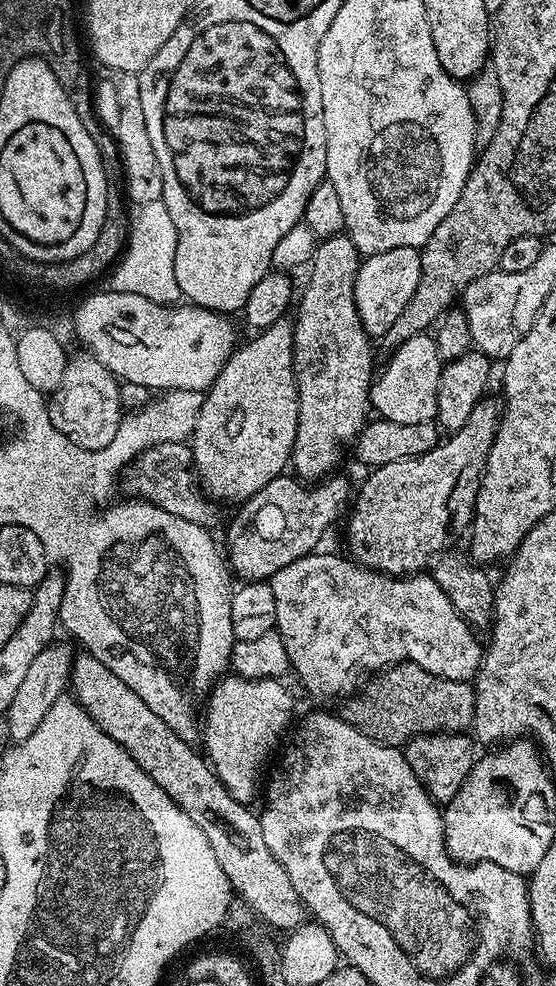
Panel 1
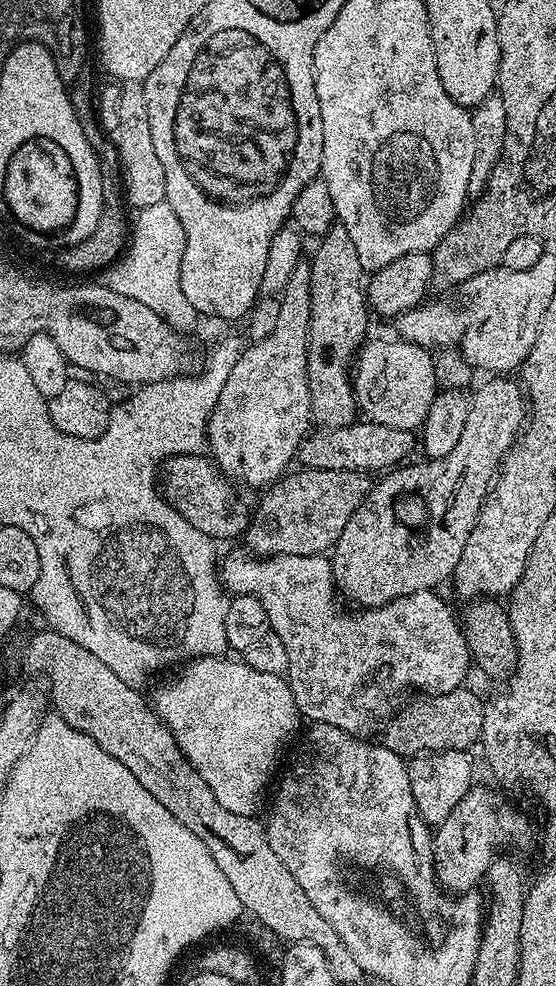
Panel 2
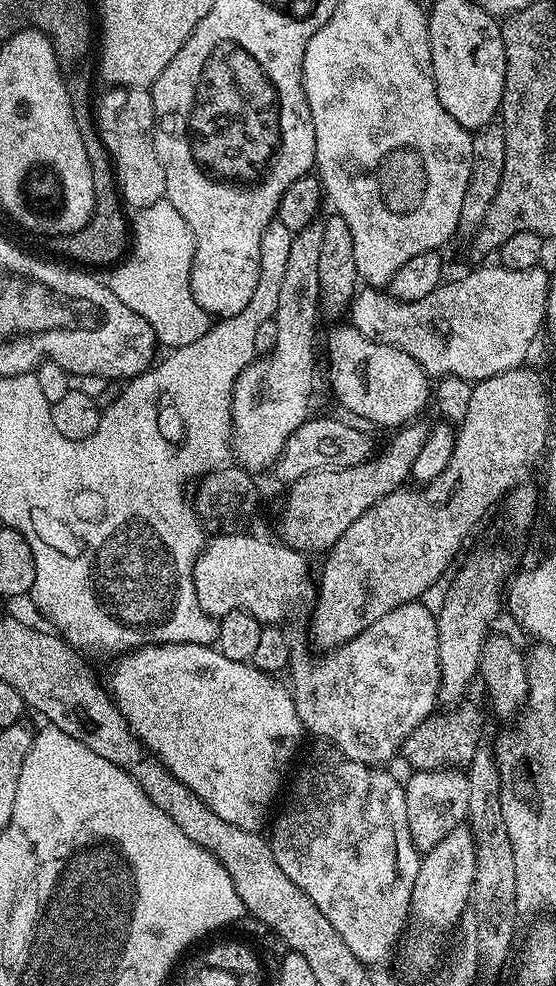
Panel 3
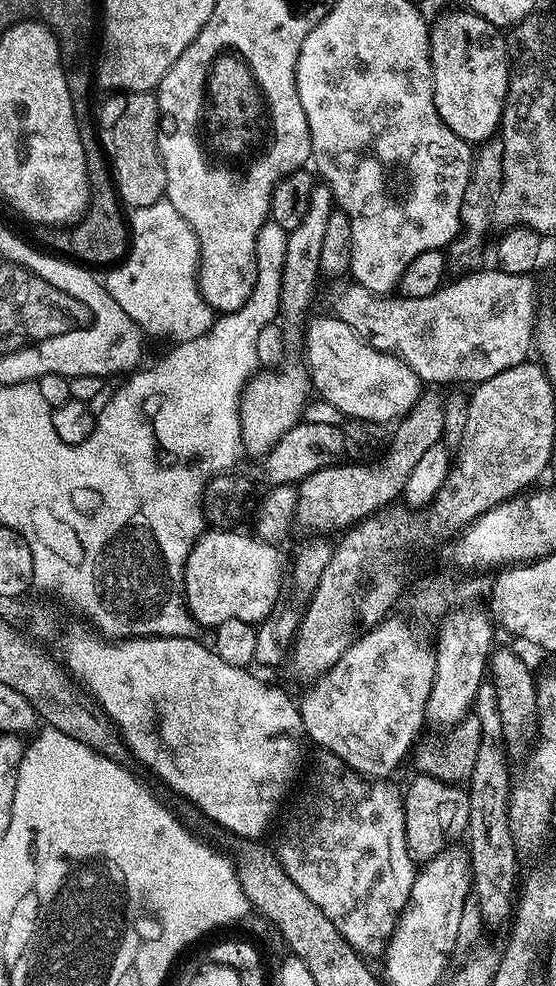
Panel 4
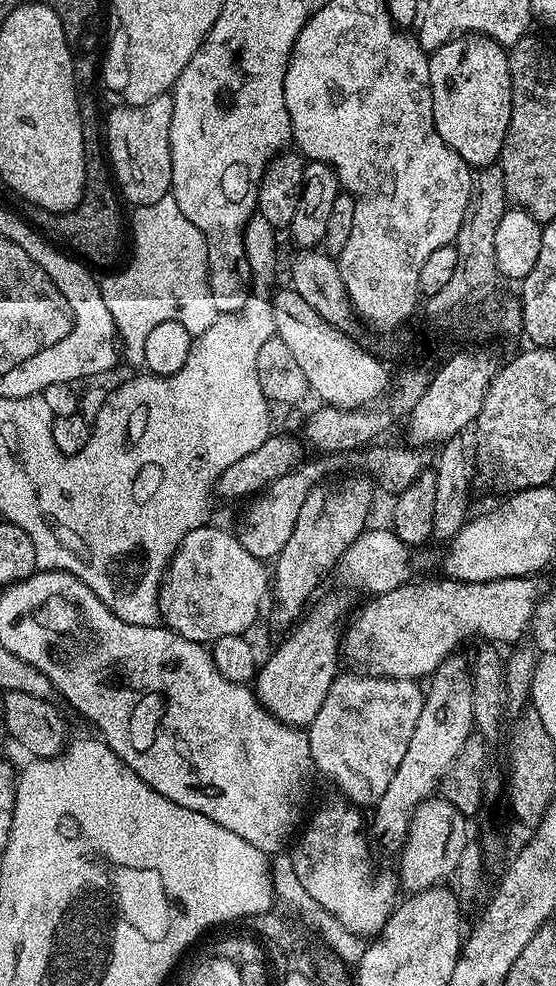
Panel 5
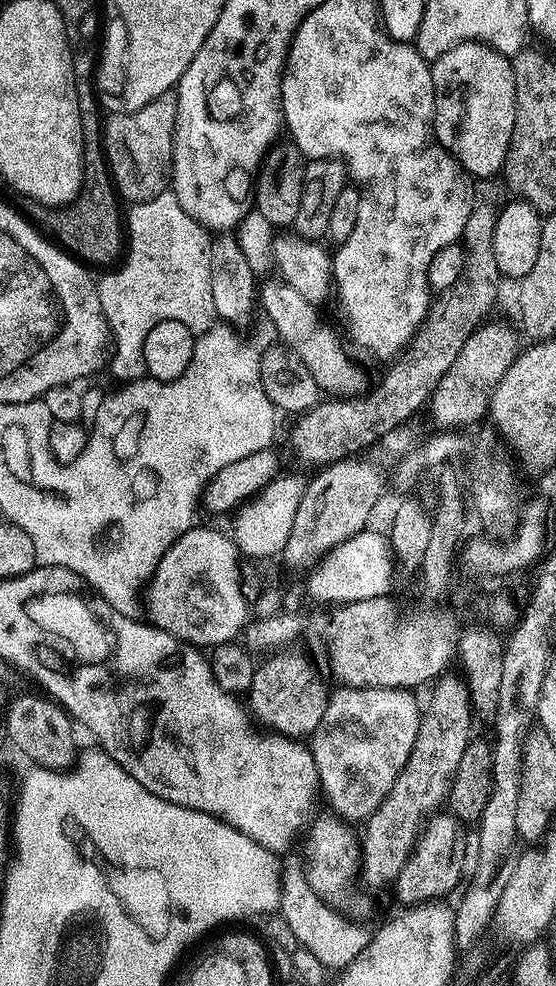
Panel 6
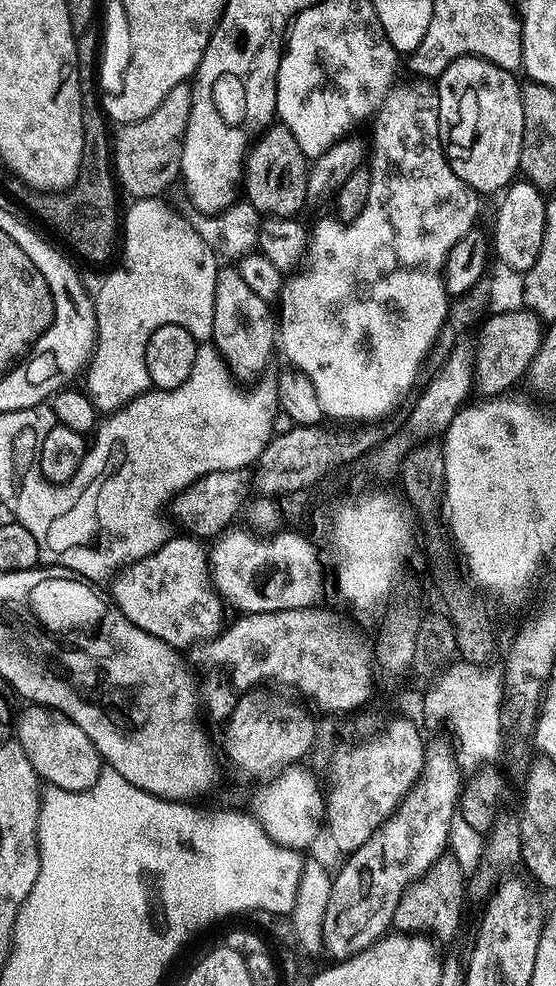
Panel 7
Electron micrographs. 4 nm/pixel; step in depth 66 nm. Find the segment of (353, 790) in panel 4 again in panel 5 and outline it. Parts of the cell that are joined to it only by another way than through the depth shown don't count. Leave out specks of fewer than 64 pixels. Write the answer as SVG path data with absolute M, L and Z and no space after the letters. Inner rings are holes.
M339 802L340 804L328 804L325 808L320 808L316 813L313 814L312 817L308 820L308 829L305 830L304 833L300 836L300 841L296 844L296 849L291 849L291 856L294 862L294 868L296 868L298 872L298 879L302 882L302 885L305 886L306 891L310 894L311 898L314 898L315 902L318 902L318 905L322 906L323 910L329 912L329 914L333 915L334 918L338 920L346 928L348 931L352 931L356 936L360 936L363 938L375 938L379 936L380 931L384 929L386 926L386 922L392 916L392 911L395 910L396 905L398 903L398 895L396 896L396 892L398 893L398 880L395 875L392 876L388 872L380 872L375 876L372 873L372 852L368 849L368 840L363 836L360 831L363 828L366 828L366 820L364 822L363 818L360 817L361 809L359 807L353 806L348 802Z

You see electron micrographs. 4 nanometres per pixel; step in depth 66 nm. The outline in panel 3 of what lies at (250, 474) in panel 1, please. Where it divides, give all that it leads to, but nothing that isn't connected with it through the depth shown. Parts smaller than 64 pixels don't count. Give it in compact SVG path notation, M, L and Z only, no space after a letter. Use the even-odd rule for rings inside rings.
M313 222L304 228L301 232L293 235L290 242L290 255L286 261L286 274L282 277L282 291L278 293L278 306L276 307L275 321L278 326L278 342L272 352L267 353L263 358L257 358L251 364L246 366L246 370L242 370L242 374L236 379L236 385L232 391L232 434L230 437L230 452L234 457L235 463L239 467L251 474L259 474L263 468L271 469L276 463L276 459L282 454L282 446L286 446L286 442L290 438L290 434L294 434L294 430L298 430L298 426L302 426L302 422L309 419L310 412L308 407L312 404L312 367L316 364L316 356L312 353L312 347L316 344L316 315L319 314L320 308L322 312L322 301L320 299L320 279L318 278L318 261L320 251L322 251L322 230L323 223Z

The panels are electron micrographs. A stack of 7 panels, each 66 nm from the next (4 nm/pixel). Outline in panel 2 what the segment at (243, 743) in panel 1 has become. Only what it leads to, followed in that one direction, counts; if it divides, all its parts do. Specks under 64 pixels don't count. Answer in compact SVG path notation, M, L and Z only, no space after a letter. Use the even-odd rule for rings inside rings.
M202 656L199 660L187 661L177 671L181 672L177 674L176 680L157 690L154 711L168 727L170 734L174 734L192 769L202 778L202 782L206 782L206 786L210 786L214 798L218 798L218 806L226 806L226 810L234 814L251 816L257 811L255 808L259 806L272 775L273 780L277 775L285 759L286 749L297 735L296 727L302 724L302 717L284 676L262 674L262 670L254 670L247 662L240 661L239 664L236 660L228 659Z

